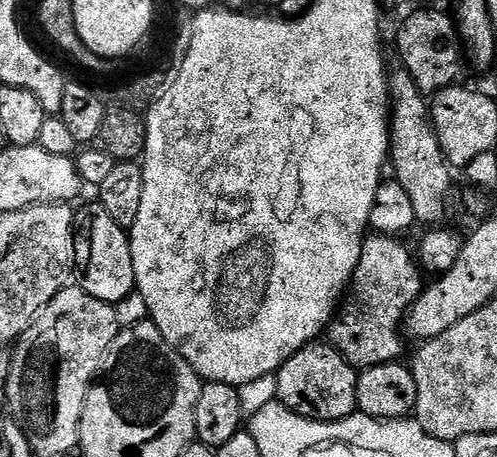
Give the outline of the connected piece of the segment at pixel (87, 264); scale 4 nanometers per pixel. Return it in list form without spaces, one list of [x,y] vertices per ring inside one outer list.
[[[100,204],[94,206],[86,206],[76,214],[76,229],[74,237],[77,243],[74,246],[74,261],[77,265],[84,269],[80,276],[78,285],[84,292],[88,292],[88,296],[96,296],[96,300],[104,300],[111,304],[123,302],[135,293],[134,269],[132,268],[132,248],[130,247],[130,236],[127,227],[116,224],[116,220],[112,220],[112,216],[108,216],[108,212]]]

